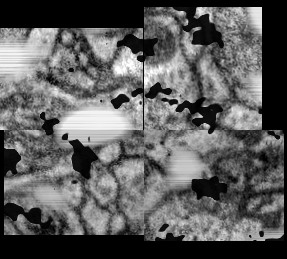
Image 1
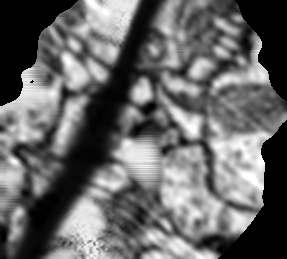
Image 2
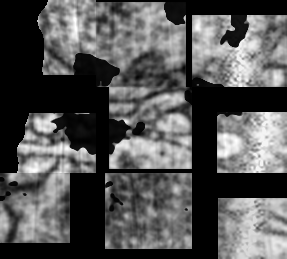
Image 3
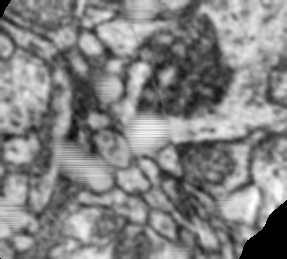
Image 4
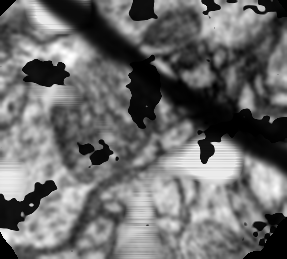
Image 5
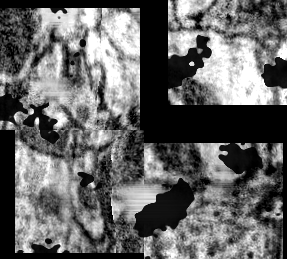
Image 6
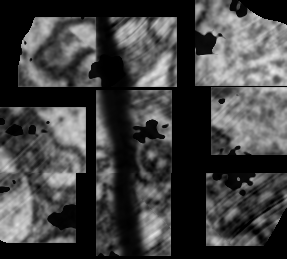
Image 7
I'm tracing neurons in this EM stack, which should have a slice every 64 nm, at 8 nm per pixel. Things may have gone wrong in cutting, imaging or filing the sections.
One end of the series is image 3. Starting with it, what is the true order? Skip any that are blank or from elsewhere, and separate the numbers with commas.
3, 5, 4, 1, 2, 7, 6

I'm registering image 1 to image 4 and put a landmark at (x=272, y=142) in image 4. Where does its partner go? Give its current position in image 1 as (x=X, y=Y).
(x=189, y=203)

